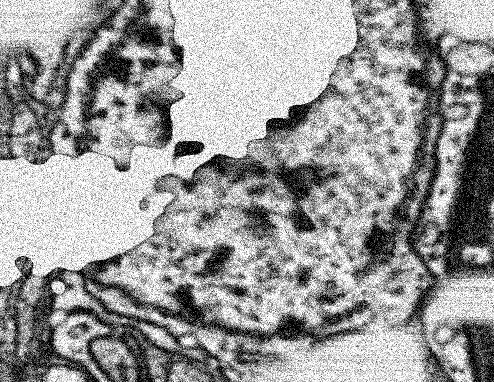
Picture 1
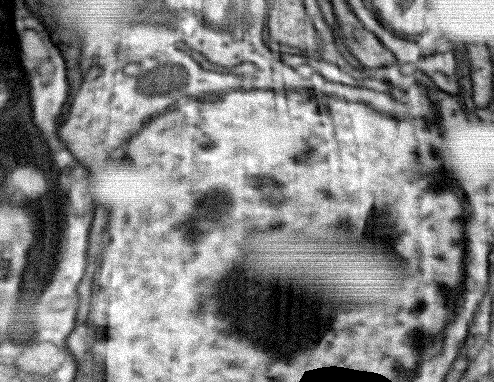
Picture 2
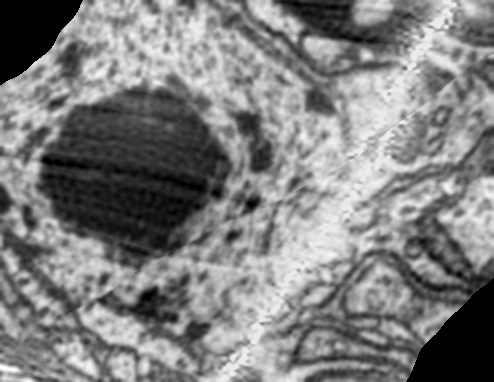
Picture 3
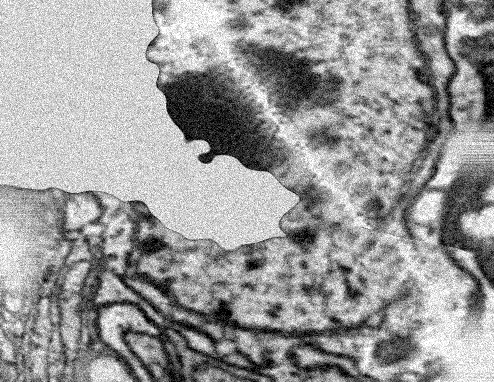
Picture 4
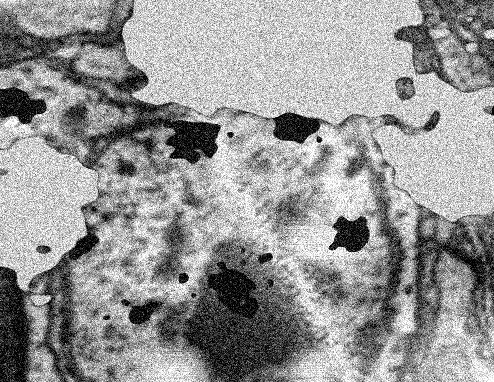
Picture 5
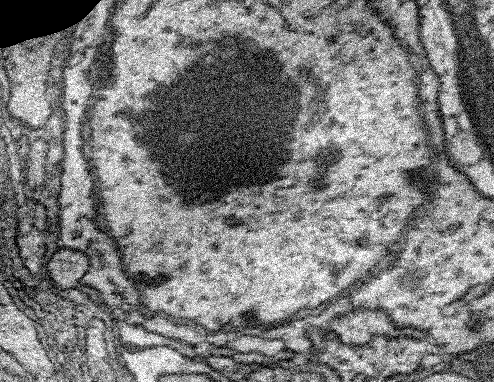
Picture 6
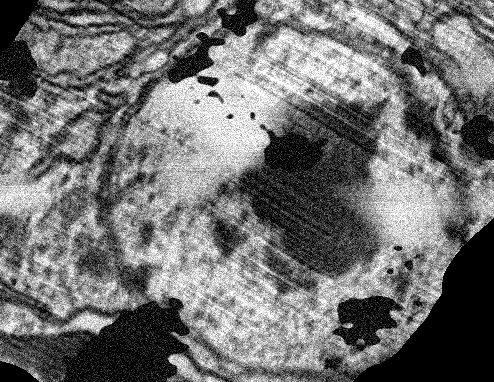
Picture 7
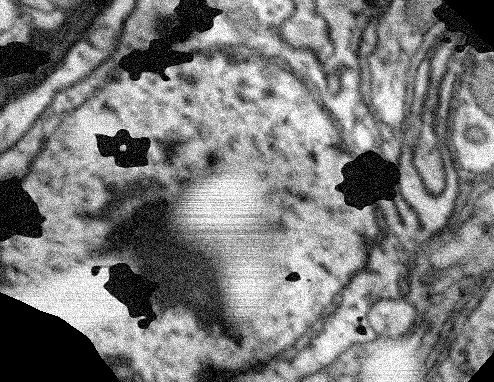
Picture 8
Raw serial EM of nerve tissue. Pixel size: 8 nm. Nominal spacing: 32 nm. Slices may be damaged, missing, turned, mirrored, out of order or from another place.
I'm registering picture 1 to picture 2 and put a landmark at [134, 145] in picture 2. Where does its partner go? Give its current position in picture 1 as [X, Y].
[361, 260]

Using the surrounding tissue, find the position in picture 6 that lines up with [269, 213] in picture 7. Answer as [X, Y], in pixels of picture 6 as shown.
[281, 150]

